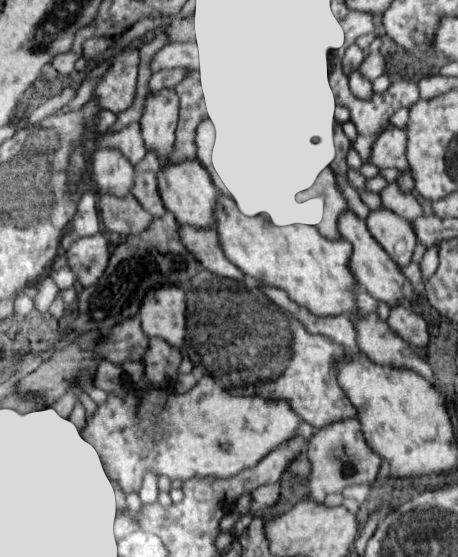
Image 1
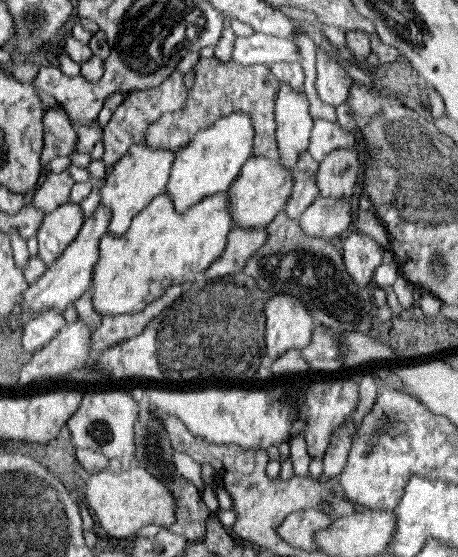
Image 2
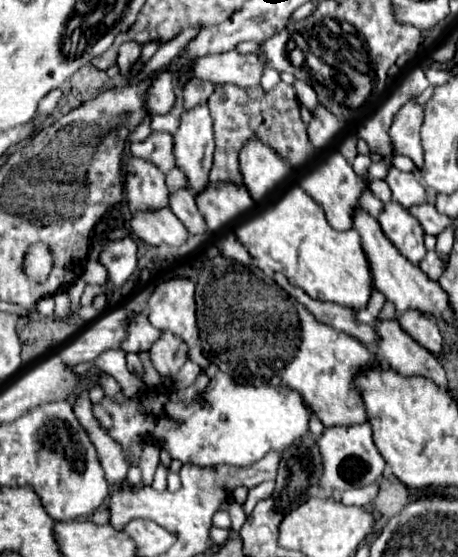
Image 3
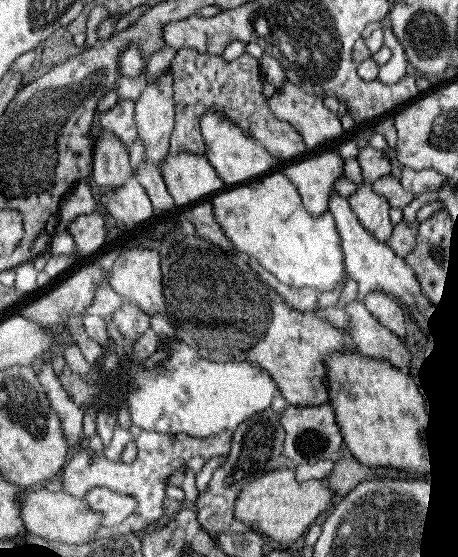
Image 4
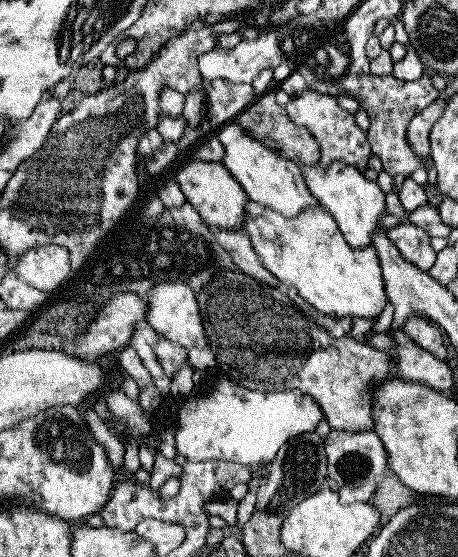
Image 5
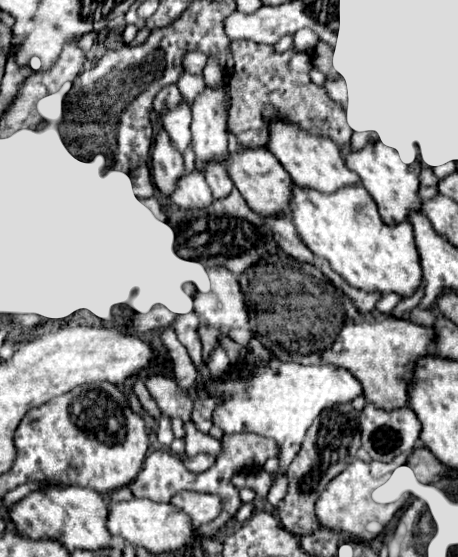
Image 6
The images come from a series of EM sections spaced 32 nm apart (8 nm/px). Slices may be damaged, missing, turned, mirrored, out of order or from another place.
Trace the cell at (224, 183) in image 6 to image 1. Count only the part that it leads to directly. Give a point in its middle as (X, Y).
(145, 190)

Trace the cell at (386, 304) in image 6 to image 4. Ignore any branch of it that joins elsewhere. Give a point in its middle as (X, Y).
(324, 299)

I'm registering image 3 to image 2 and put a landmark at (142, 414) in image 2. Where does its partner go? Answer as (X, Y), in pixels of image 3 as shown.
(309, 447)

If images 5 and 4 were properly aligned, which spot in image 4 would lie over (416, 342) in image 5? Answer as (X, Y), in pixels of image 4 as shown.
(378, 320)

